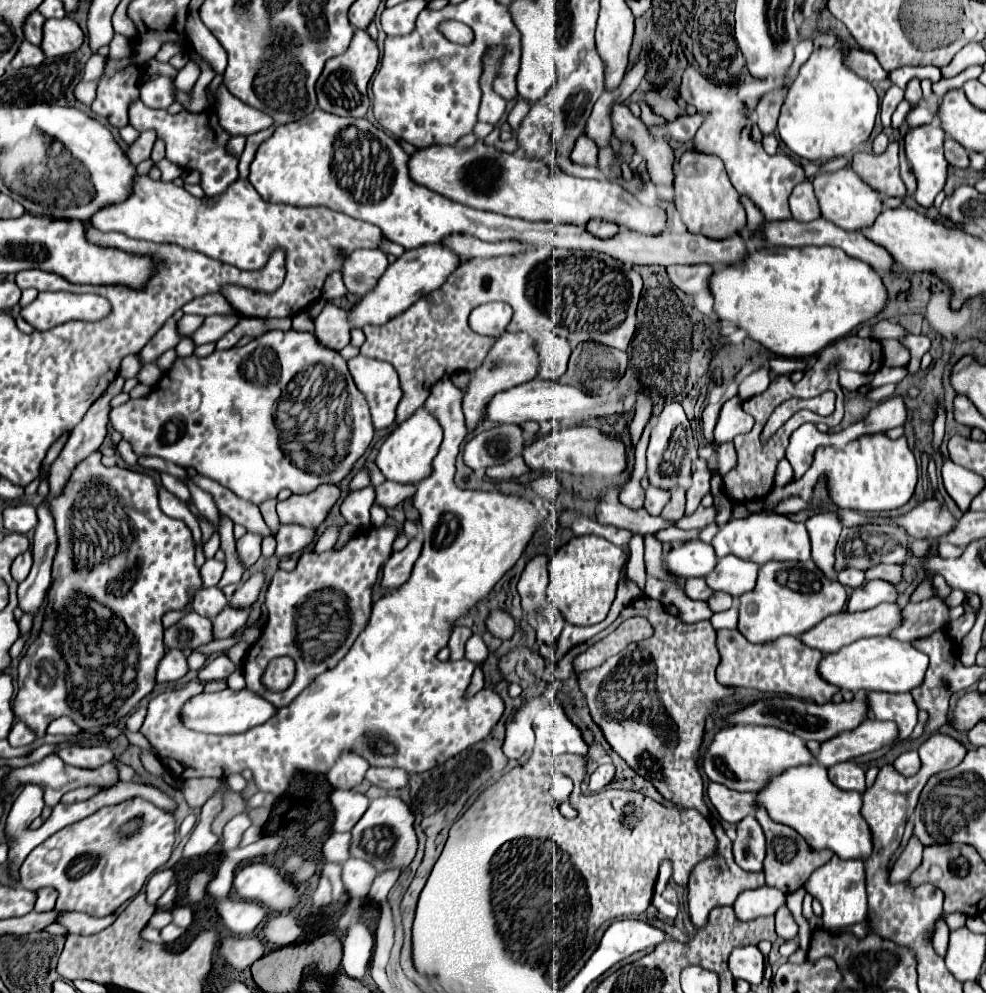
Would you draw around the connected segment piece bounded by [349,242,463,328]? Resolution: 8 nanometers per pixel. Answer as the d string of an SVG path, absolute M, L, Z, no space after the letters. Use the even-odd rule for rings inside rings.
M441 242L425 244L425 246L415 248L415 250L407 250L401 258L397 258L397 262L393 262L387 268L387 272L381 276L381 280L377 282L373 292L365 294L357 302L357 306L349 314L351 324L355 328L361 328L365 324L385 324L387 320L391 320L393 316L401 314L411 304L415 304L421 296L441 288L447 282L447 278L461 266L461 262L463 262L461 256L455 256Z

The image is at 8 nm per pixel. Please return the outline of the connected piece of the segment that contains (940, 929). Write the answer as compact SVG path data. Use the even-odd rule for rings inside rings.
M937 922L937 930L935 930L935 936L933 936L933 948L935 952L945 958L945 948L947 948L947 940L949 940L949 928L945 926L945 922Z

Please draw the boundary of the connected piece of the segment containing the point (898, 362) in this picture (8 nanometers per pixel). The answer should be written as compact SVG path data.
M881 340L881 346L883 346L883 364L889 366L889 368L895 368L895 366L907 366L909 360L911 360L911 354L909 350L897 342L897 340Z

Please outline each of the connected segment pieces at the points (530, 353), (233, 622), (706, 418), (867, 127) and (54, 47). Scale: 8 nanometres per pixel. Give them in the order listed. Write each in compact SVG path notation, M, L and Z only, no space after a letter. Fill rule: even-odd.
M521 332L499 334L497 342L489 350L489 356L485 358L485 364L481 368L477 368L477 372L473 374L471 384L463 398L463 414L465 414L467 432L473 432L481 424L481 416L485 416L485 400L489 400L489 396L495 396L497 392L505 392L509 388L515 388L519 384L533 380L537 376L537 366L539 366L537 354L535 354L533 346L529 344L527 334L521 334Z
M225 608L215 620L213 620L213 640L221 638L231 638L237 630L245 626L249 618L249 608L245 610L235 610L235 608Z
M723 402L719 404L709 404L705 410L703 410L703 434L707 440L711 440L711 434L713 434L713 426L717 422L717 416L719 416L719 408L723 406Z
M837 46L833 48L819 48L813 50L811 58L801 66L799 76L795 78L793 86L787 92L787 98L781 108L779 126L777 132L781 140L787 144L791 152L795 152L801 158L807 158L811 162L815 160L831 160L837 156L848 156L853 150L861 150L862 145L870 137L879 110L880 100L875 88L863 78L853 76L851 70L843 66L843 58Z
M47 20L43 24L43 40L41 40L41 50L45 56L63 56L69 52L75 52L83 44L83 32L81 28L69 20Z

